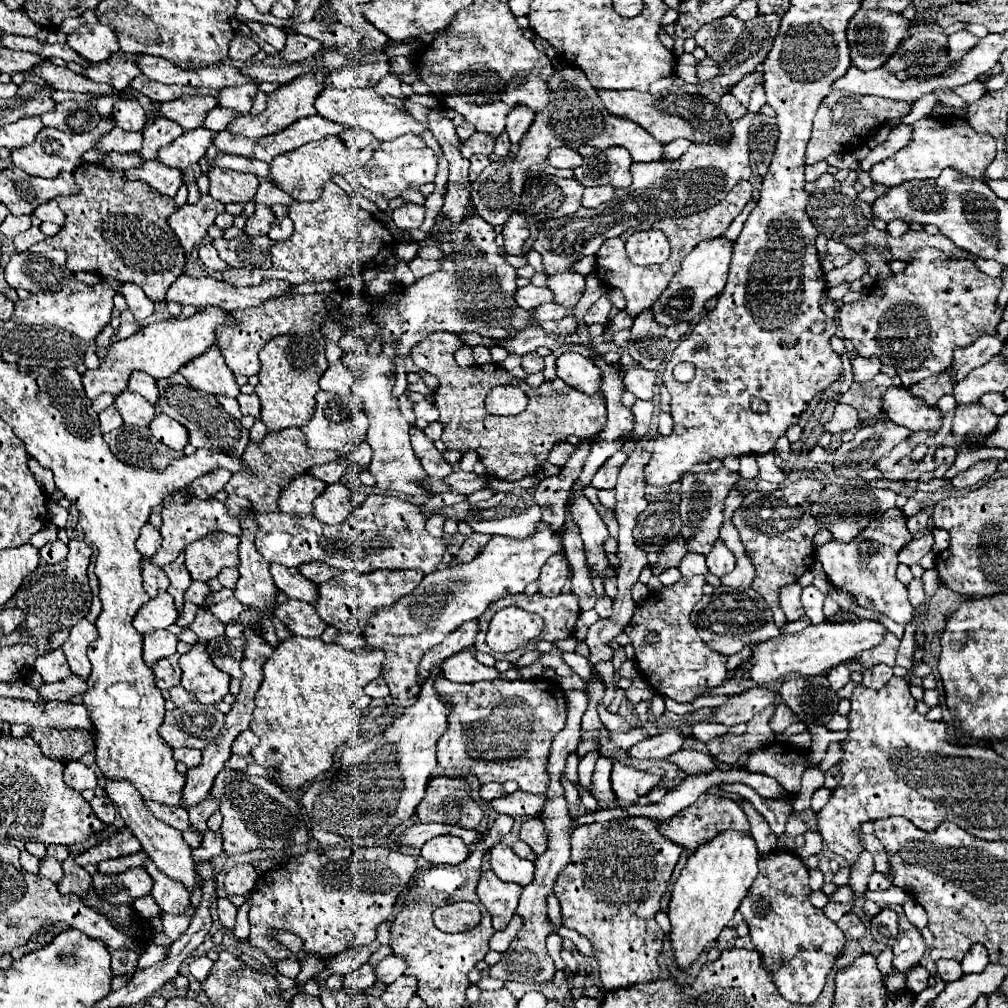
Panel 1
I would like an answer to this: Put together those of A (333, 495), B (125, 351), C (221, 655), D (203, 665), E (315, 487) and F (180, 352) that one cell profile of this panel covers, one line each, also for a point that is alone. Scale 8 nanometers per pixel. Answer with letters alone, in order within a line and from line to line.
A
B F
C
D
E

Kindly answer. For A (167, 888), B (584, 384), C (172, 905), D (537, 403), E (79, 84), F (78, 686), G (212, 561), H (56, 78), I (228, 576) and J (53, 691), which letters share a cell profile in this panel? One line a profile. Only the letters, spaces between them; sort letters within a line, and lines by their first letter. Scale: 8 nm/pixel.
A C
B
D
E H
F J
G
I

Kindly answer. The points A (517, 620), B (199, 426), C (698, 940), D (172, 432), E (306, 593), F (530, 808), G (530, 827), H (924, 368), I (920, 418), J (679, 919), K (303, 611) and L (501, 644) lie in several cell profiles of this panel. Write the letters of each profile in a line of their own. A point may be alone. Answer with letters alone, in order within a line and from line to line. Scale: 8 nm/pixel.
A L
B
C J
D
E
F
G
H
I
K

